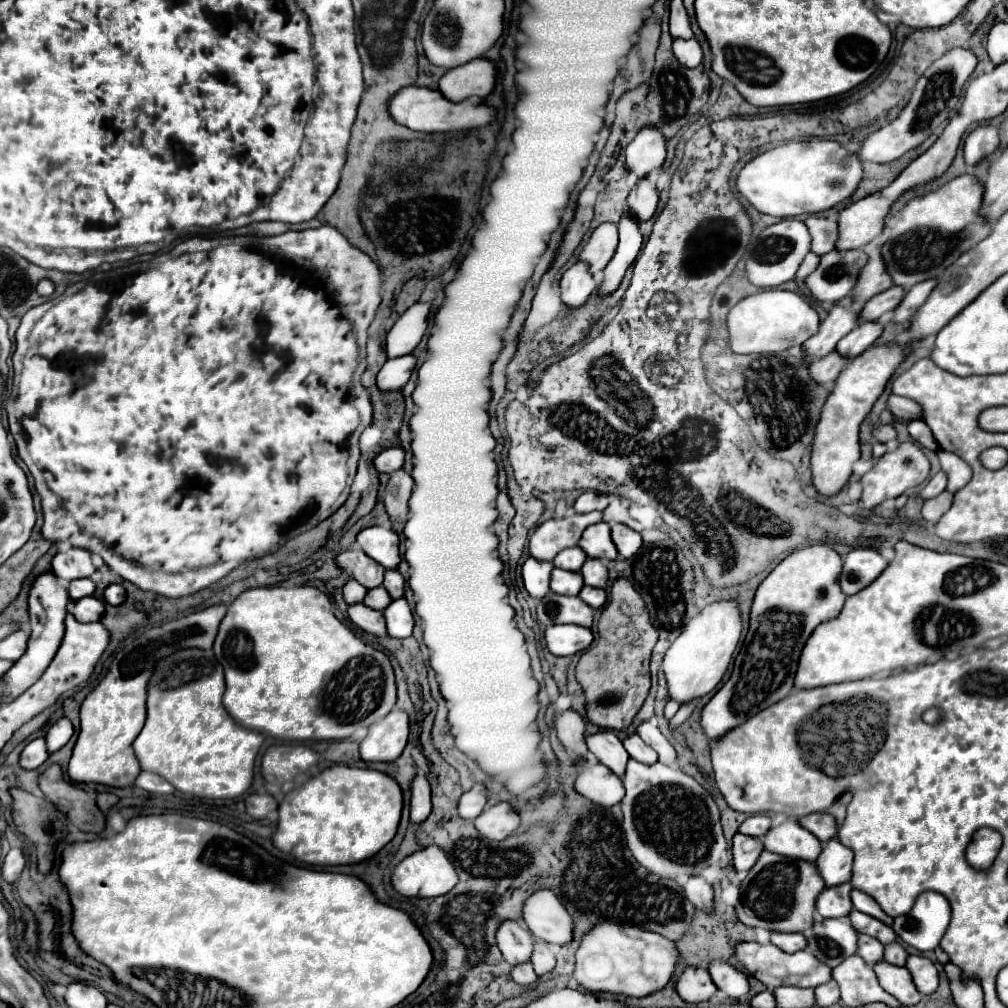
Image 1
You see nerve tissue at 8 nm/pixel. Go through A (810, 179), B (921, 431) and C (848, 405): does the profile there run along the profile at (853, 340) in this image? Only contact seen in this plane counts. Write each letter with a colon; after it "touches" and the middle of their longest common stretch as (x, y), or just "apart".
A: apart
B: apart
C: touches (859, 354)

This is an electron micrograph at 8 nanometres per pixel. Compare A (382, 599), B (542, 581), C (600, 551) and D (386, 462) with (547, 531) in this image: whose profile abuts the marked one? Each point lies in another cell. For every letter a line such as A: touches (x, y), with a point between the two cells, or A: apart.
A: apart
B: touches (540, 559)
C: touches (585, 529)
D: apart

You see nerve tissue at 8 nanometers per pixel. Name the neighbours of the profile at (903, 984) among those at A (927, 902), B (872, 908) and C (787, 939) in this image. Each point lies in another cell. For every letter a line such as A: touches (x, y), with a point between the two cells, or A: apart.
A: apart
B: apart
C: apart

